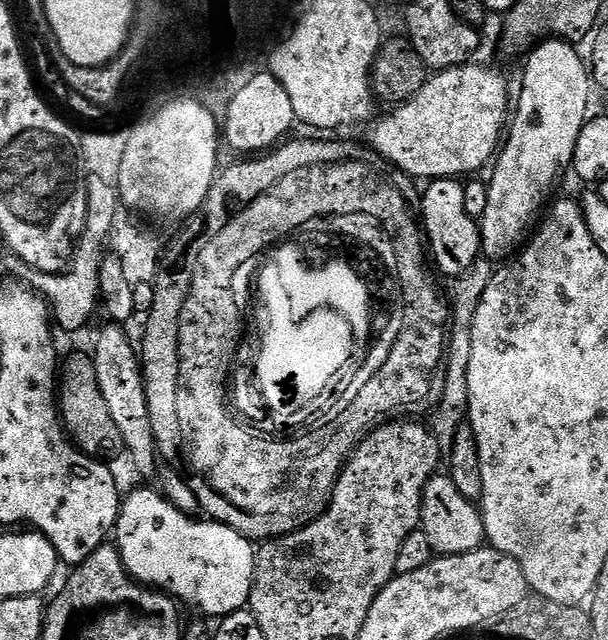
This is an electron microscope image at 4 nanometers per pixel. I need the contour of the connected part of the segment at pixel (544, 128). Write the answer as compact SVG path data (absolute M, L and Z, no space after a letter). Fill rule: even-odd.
M561 39L543 40L527 54L526 58L528 59L524 67L518 109L516 111L515 108L508 129L509 135L505 138L504 146L499 150L493 164L494 171L492 177L488 179L486 211L478 223L481 254L490 261L511 258L517 252L518 246L527 240L537 222L536 217L553 189L556 179L561 175L562 169L566 171L571 168L578 137L590 113L588 112L590 89L592 90L590 69L585 58L577 53L573 44Z

